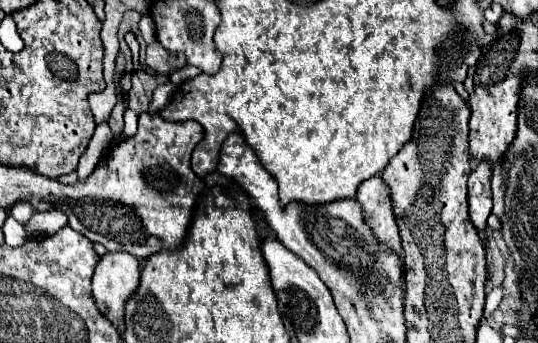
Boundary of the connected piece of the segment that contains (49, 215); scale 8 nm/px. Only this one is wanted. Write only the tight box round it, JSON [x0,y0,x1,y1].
[25,209,67,237]

